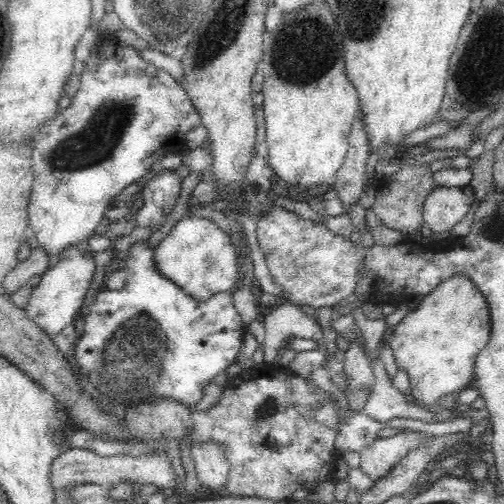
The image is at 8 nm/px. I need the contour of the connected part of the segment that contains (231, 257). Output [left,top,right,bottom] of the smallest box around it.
[154,217,239,303]

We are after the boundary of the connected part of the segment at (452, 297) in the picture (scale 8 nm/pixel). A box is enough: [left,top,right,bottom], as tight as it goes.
[390,275,490,409]

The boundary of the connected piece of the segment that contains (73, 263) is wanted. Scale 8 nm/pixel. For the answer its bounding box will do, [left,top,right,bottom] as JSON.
[25,250,94,339]

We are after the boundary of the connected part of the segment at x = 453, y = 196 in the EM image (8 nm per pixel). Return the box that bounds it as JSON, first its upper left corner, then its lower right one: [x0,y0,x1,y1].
[423,184,474,236]

